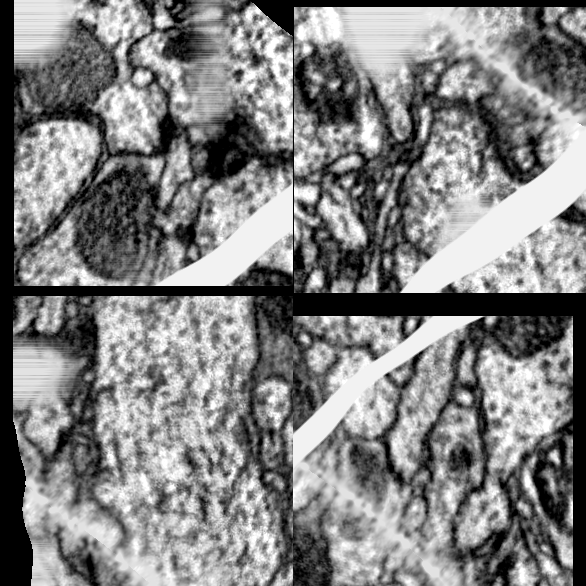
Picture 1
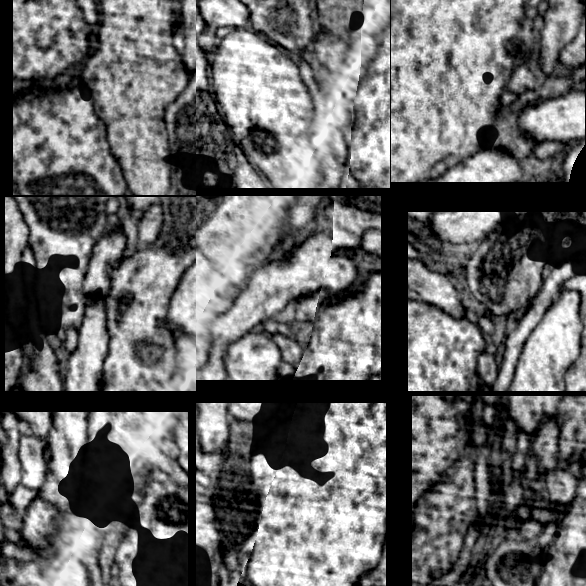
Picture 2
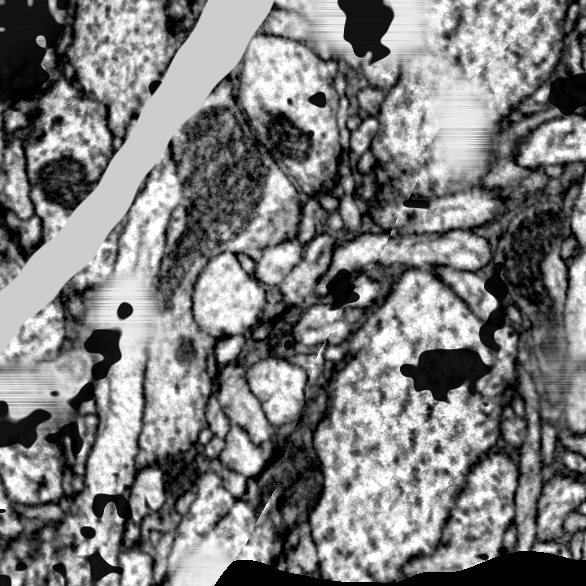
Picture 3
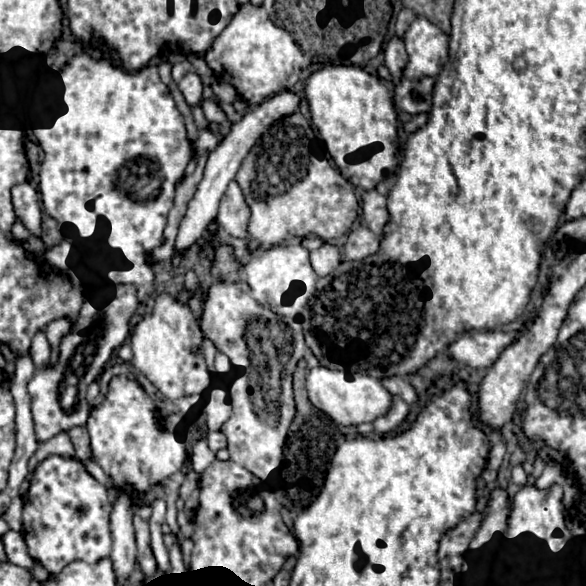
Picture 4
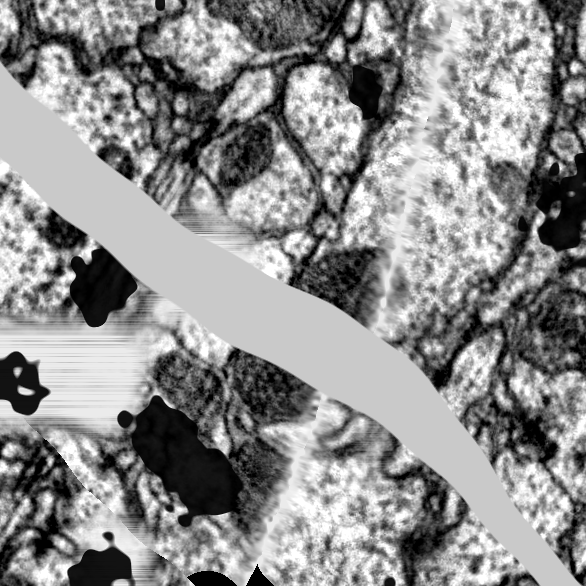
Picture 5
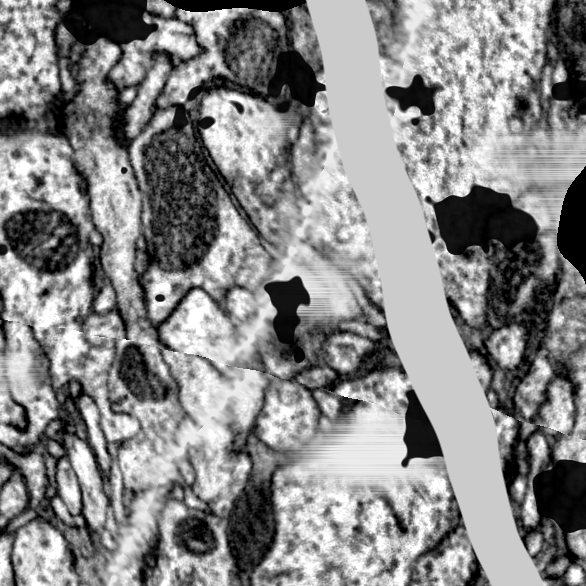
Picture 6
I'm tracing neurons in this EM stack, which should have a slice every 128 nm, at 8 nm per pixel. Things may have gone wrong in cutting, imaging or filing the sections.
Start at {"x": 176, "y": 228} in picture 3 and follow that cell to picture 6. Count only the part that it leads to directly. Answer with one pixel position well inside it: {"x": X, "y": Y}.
{"x": 142, "y": 262}

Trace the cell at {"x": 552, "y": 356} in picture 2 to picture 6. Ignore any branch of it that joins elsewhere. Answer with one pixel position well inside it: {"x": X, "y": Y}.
{"x": 577, "y": 447}

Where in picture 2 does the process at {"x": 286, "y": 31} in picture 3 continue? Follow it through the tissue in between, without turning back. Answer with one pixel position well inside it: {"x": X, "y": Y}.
{"x": 220, "y": 10}

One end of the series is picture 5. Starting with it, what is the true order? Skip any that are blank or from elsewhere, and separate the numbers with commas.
5, 4, 1, 6, 2, 3

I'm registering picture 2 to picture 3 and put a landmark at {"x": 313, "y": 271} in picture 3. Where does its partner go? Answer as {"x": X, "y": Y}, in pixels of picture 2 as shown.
{"x": 279, "y": 250}

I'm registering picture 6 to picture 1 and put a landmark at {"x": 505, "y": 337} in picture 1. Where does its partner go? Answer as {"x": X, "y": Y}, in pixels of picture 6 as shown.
{"x": 69, "y": 249}

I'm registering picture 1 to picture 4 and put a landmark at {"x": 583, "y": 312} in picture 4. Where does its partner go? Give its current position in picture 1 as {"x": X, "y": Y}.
{"x": 337, "y": 33}

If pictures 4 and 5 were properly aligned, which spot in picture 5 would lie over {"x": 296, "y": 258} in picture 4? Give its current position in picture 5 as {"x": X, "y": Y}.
{"x": 267, "y": 252}

